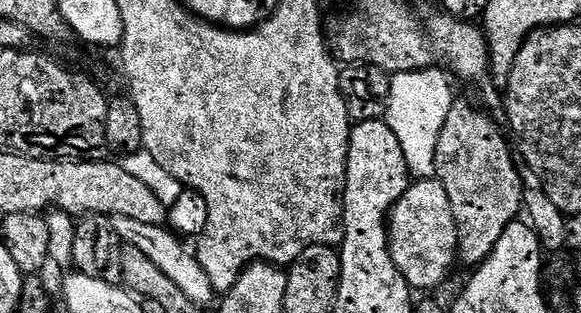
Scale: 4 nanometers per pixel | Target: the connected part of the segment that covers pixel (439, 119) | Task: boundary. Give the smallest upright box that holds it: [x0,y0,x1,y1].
[386,69,454,179]

